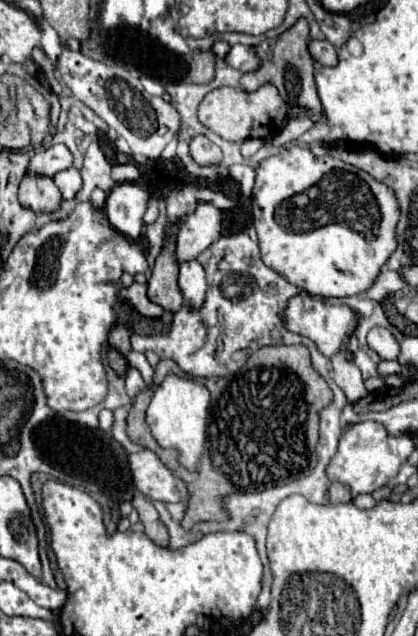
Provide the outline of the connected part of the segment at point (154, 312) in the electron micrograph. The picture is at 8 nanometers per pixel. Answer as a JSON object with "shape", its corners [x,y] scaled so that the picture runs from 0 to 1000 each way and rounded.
{"shape":[[[318,443],[313,453],[289,453],[285,465],[313,472],[318,481],[333,487],[333,494],[342,494],[342,497],[352,497],[352,500],[380,500],[380,497],[390,497],[390,491],[395,491],[380,478],[371,478],[371,475],[361,475],[361,472],[352,469],[352,456],[347,456],[342,447]]]}

